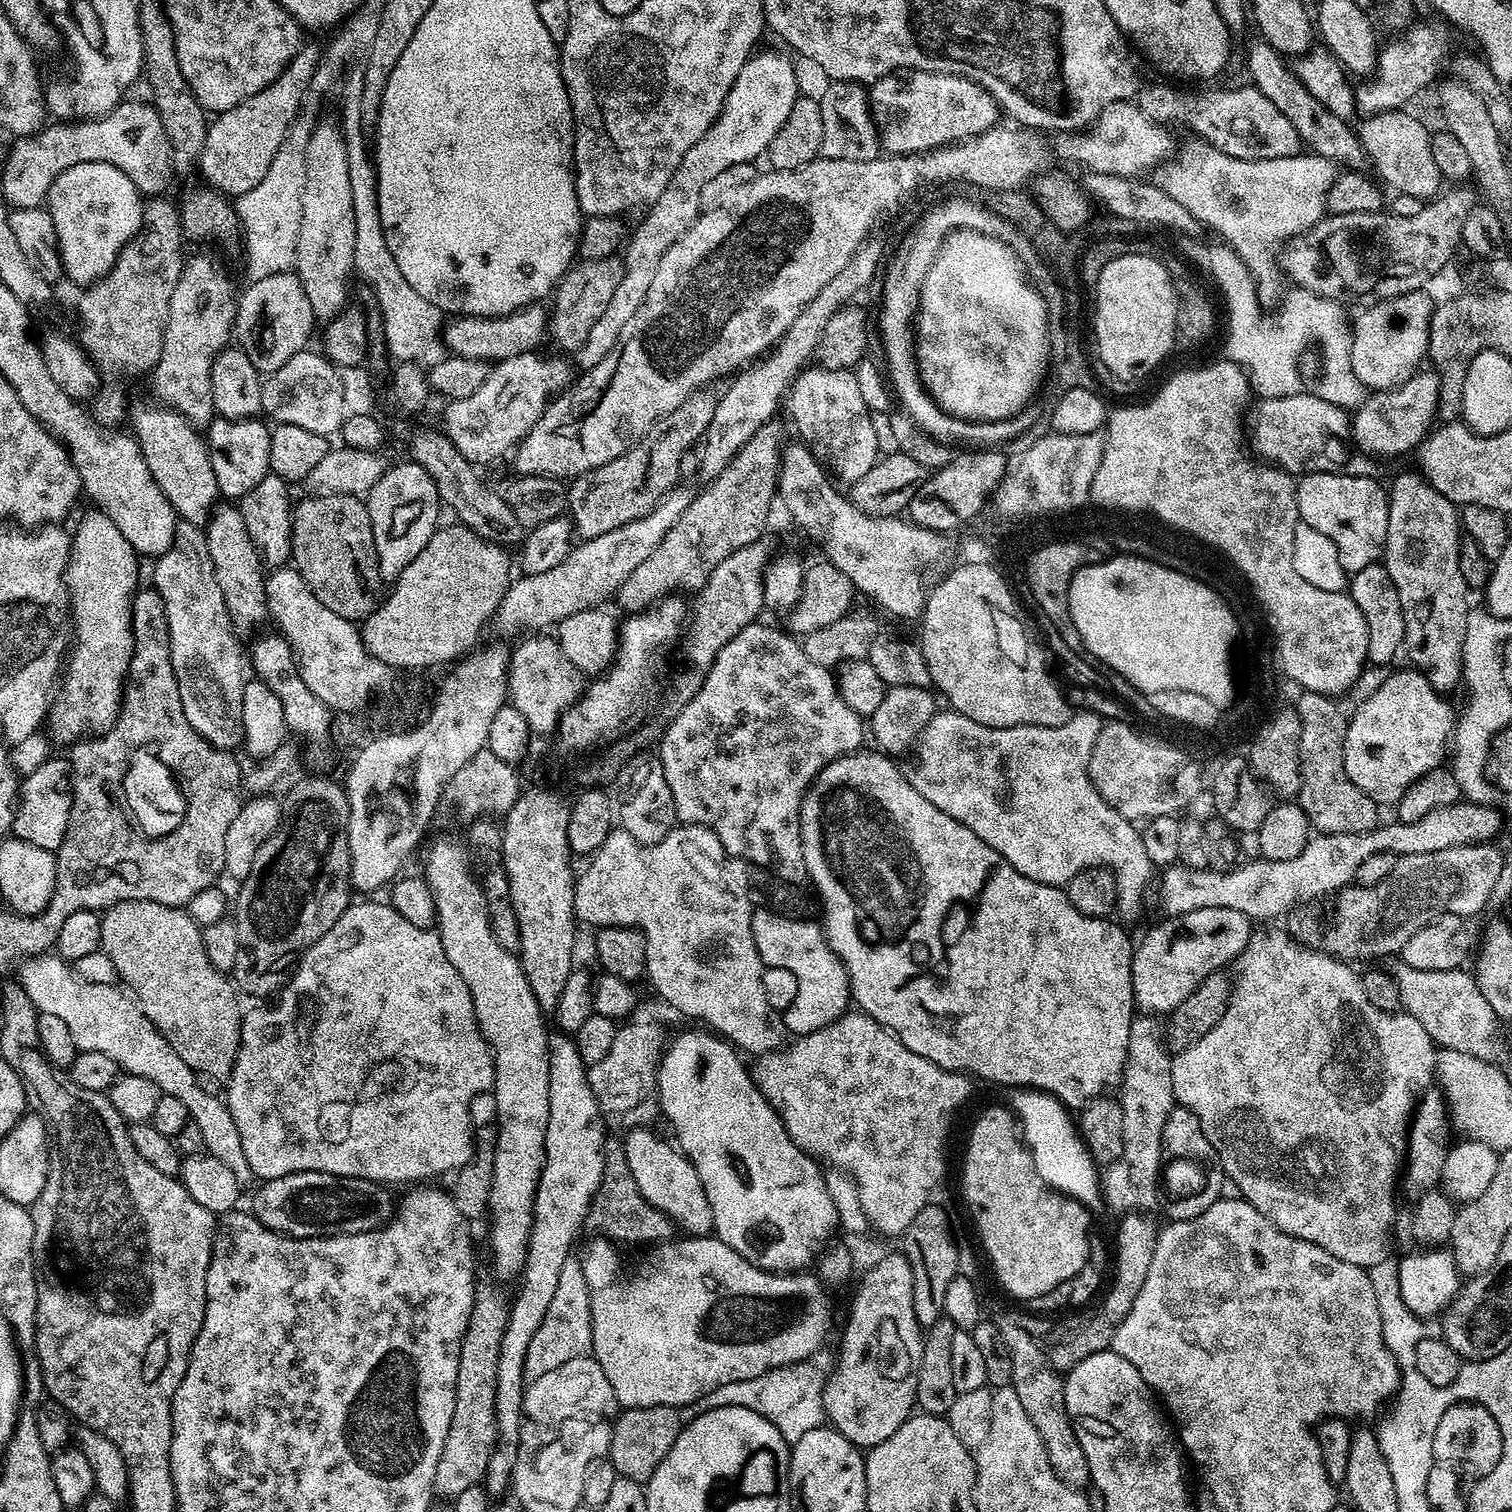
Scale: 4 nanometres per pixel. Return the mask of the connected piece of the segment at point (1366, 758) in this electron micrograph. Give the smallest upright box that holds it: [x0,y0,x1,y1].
[1344,671,1454,806]

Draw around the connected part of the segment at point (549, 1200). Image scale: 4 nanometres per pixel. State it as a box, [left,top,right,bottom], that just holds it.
[482,1034,606,1498]

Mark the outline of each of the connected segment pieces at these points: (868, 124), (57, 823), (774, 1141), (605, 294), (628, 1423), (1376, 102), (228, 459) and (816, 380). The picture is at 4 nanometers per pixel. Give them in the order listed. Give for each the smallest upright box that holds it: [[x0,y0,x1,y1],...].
[[818,80,882,160],[11,758,72,853],[655,1030,838,1272],[548,255,623,352],[608,1406,682,1485],[1354,20,1450,115],[206,418,271,497],[786,367,881,486]]

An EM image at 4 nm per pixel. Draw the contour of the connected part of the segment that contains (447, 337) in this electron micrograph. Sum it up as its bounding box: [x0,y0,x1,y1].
[442,303,546,362]

